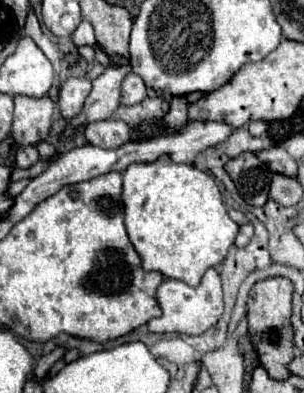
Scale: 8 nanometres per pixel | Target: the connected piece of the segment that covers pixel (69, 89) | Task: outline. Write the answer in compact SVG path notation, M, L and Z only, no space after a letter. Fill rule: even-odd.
M71 77L63 83L63 87L59 91L59 111L61 111L63 119L69 121L81 111L91 87L93 85L89 79L79 79L79 77Z

